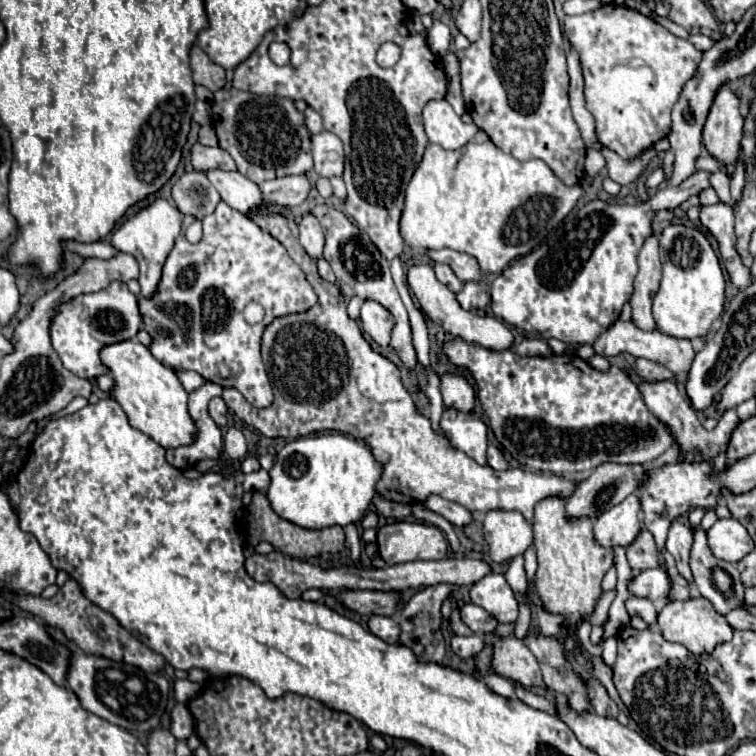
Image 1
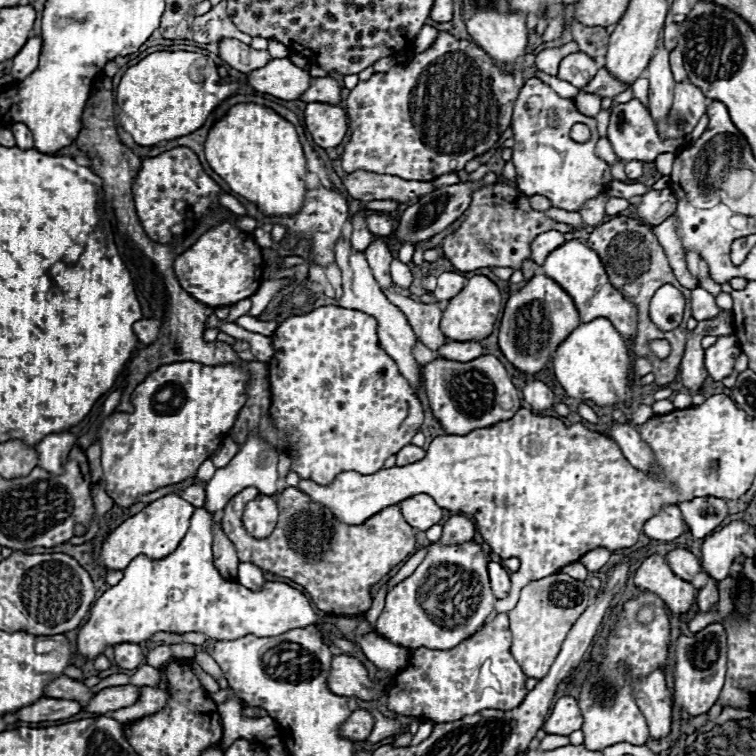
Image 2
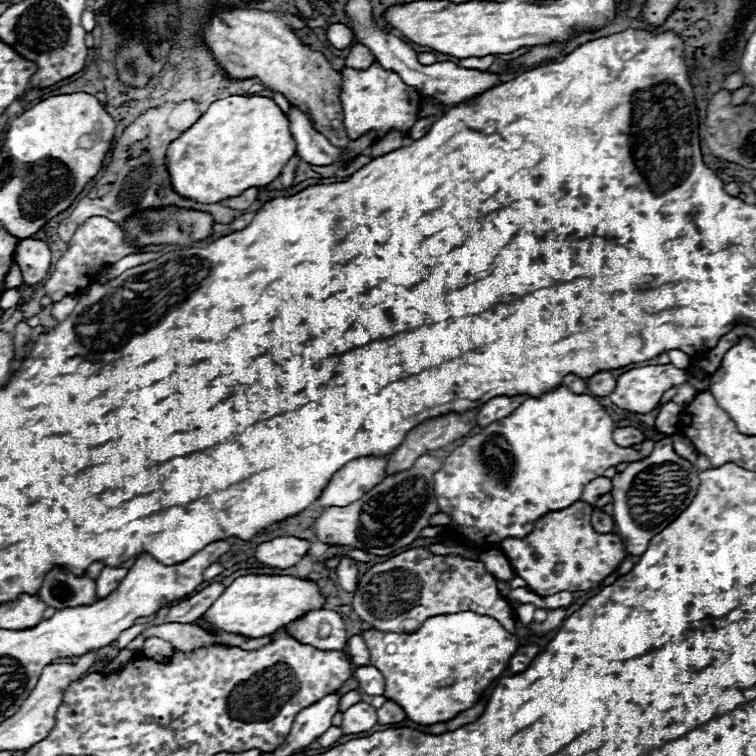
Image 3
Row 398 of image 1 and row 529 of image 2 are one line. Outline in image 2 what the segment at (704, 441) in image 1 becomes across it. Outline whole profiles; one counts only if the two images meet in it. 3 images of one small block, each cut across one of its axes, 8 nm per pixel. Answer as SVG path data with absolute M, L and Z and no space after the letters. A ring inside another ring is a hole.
M678 506L664 508L658 516L650 518L644 524L644 534L650 540L660 540L660 542L672 542L680 538L684 530L686 530L686 522L682 520L682 512Z

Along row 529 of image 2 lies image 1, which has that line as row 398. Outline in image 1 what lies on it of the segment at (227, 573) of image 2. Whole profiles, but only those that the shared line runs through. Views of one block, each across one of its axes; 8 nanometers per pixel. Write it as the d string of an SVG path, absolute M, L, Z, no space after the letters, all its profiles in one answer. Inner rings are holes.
M214 398L214 400L210 400L208 412L210 412L210 418L212 418L220 428L226 426L226 412L228 412L228 408L226 408L226 404L224 404L222 398Z

